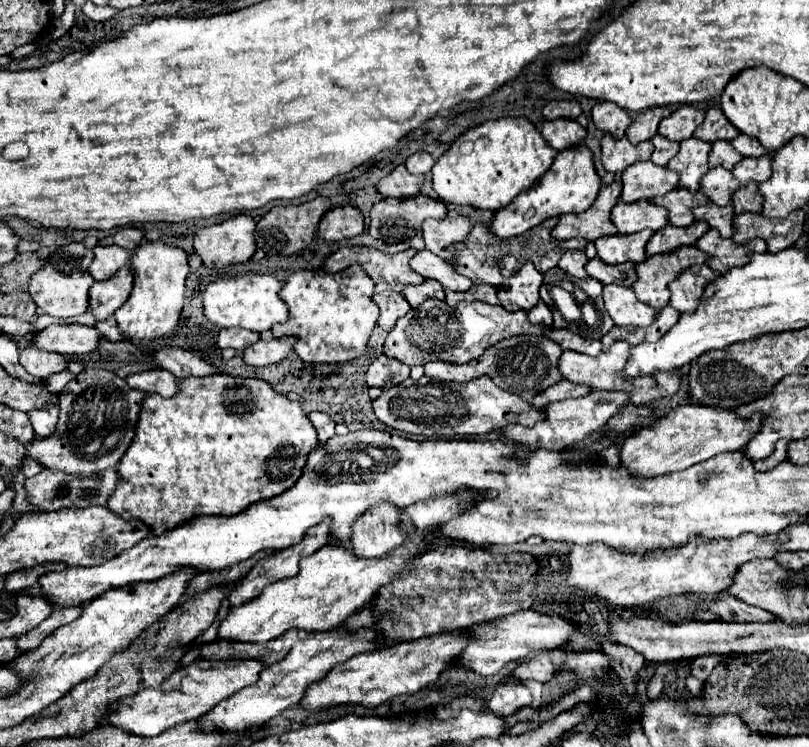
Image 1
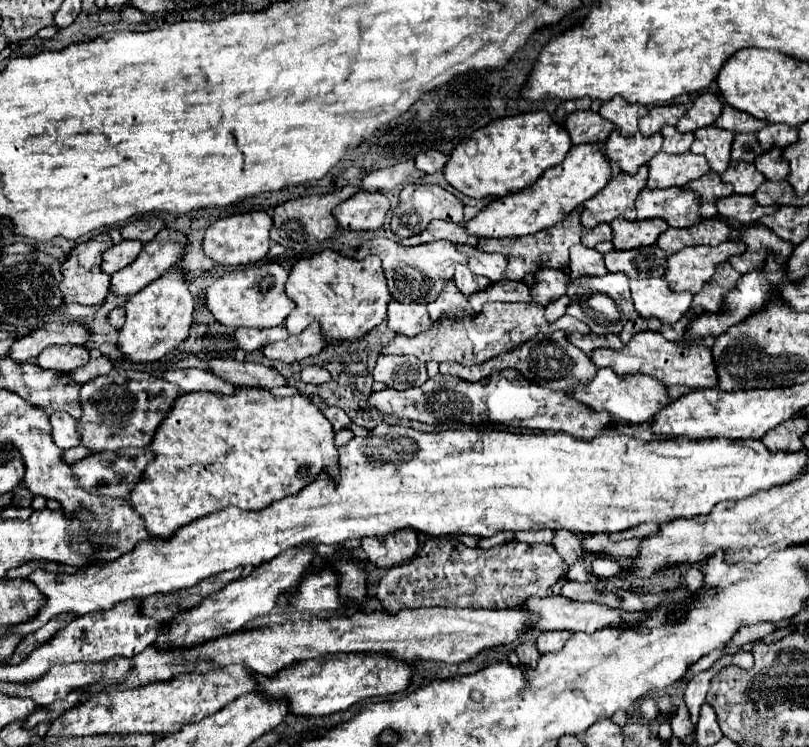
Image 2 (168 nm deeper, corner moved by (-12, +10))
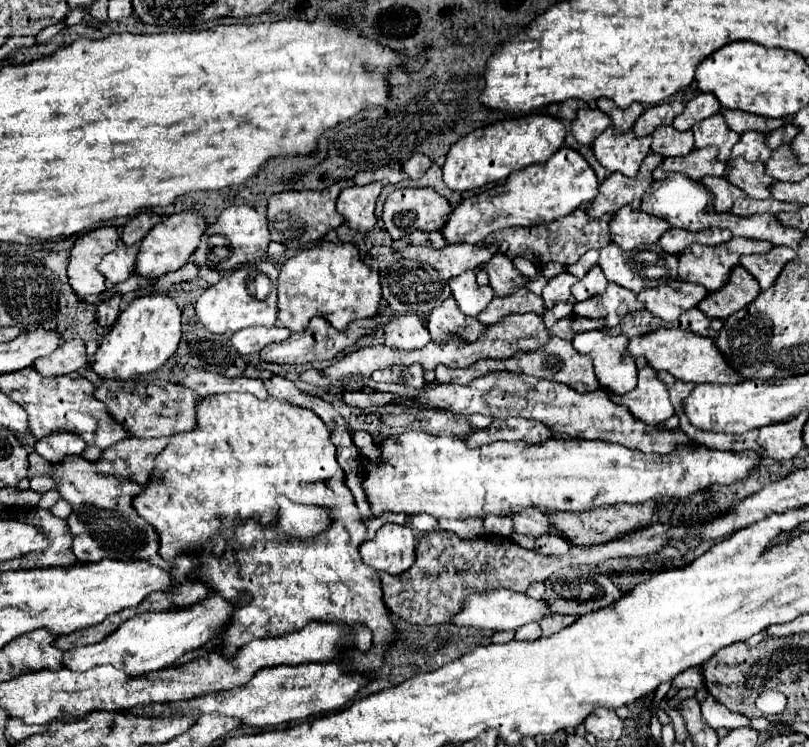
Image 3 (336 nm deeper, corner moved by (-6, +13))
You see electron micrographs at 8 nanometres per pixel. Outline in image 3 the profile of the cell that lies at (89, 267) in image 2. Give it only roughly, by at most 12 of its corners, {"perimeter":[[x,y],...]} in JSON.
{"perimeter":[[116,226],[90,230],[70,250],[68,278],[78,298],[100,296],[102,256],[116,250]]}

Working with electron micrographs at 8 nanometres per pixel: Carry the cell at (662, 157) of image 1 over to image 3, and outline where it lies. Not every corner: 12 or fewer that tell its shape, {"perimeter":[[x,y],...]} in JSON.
{"perimeter":[[660,126],[652,134],[652,152],[686,156],[694,148],[692,132]]}

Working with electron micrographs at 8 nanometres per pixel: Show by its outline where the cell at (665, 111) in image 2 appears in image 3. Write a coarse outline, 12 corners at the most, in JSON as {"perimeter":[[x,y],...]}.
{"perimeter":[[662,102],[644,110],[634,124],[638,138],[652,134],[658,126],[672,124],[684,104]]}

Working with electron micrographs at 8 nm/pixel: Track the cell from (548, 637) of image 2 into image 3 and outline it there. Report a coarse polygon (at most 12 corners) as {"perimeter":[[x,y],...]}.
{"perimeter":[[546,614],[540,620],[544,636],[575,622],[573,615]]}

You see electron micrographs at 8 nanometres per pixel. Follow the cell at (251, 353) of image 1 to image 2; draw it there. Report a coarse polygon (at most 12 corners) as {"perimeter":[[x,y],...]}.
{"perimeter":[[310,323],[300,335],[270,343],[264,357],[296,363],[320,353],[326,339]]}

